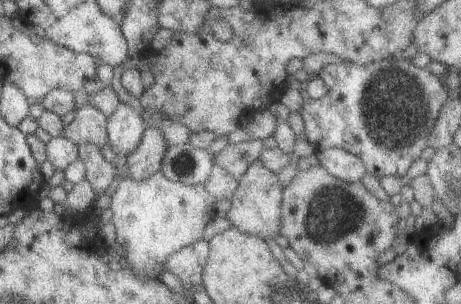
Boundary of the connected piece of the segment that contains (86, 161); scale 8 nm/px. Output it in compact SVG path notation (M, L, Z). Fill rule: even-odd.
M83 143L76 147L78 158L84 164L84 178L91 185L95 196L108 192L115 181L115 167L101 157L100 147L95 144Z

